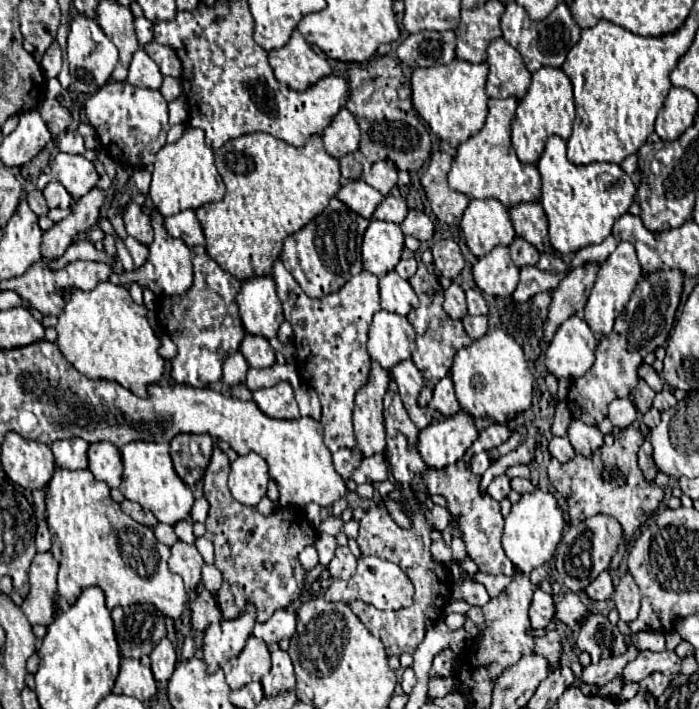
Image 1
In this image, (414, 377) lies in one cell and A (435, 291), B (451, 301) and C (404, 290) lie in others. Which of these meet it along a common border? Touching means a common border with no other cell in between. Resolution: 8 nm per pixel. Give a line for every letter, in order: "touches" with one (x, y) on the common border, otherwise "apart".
A: touches (423, 381)
B: apart
C: apart

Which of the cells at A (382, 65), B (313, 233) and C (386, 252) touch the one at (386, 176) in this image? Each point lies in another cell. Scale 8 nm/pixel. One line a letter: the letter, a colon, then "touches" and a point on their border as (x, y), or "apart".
A: touches (386, 159)
B: apart
C: apart

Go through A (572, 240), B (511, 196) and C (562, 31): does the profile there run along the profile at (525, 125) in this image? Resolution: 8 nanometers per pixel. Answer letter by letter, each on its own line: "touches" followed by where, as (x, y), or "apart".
A: touches (545, 144)
B: touches (512, 143)
C: touches (546, 65)

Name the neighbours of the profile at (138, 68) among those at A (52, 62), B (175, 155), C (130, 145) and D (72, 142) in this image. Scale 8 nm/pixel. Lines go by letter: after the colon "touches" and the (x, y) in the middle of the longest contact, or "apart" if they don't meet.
A: apart
B: apart
C: touches (141, 87)
D: apart

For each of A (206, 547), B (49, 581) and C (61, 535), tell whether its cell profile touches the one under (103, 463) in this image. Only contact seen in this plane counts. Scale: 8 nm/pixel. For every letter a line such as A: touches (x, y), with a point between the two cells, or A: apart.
A: apart
B: apart
C: touches (98, 479)

